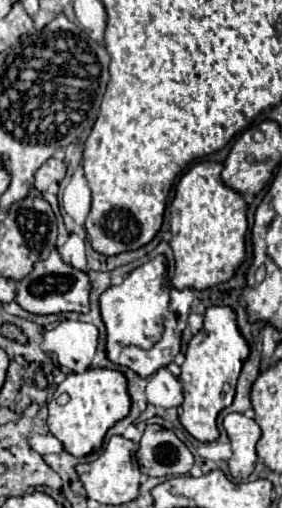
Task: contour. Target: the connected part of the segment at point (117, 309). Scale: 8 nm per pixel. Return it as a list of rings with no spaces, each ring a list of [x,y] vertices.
[[[165,257],[155,259],[133,269],[121,285],[113,285],[99,297],[101,319],[107,329],[105,351],[107,359],[133,369],[139,377],[149,377],[153,371],[167,367],[179,353],[179,337],[175,337],[177,317],[169,311],[169,295],[161,289],[165,275]]]

